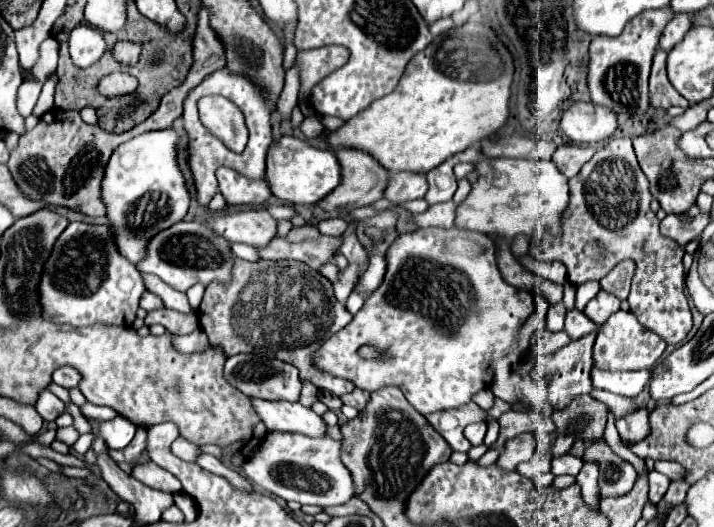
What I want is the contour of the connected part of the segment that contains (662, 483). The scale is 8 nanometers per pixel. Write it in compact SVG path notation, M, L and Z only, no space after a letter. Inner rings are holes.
M654 470L650 472L648 478L650 478L650 502L658 504L664 498L664 494L666 494L666 490L670 486L670 480L664 474L654 472Z

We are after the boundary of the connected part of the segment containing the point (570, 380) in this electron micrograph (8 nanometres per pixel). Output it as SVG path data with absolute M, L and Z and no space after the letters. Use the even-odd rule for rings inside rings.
M596 332L582 336L580 340L572 340L564 348L558 348L548 358L544 358L546 372L552 376L548 388L548 404L552 410L566 408L568 400L590 394L590 370L592 370L592 346L596 340Z

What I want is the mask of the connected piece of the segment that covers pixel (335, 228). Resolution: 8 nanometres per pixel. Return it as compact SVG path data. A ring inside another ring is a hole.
M330 218L330 220L318 222L316 228L318 228L322 234L326 234L326 236L342 236L344 230L348 228L348 224L346 224L346 220L342 220L342 218Z

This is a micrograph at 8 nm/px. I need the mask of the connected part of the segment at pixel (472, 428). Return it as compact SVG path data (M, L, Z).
M478 422L478 424L468 424L468 426L464 428L464 436L470 440L470 444L472 444L472 446L482 444L484 434L486 434L486 424L484 424L484 422Z

